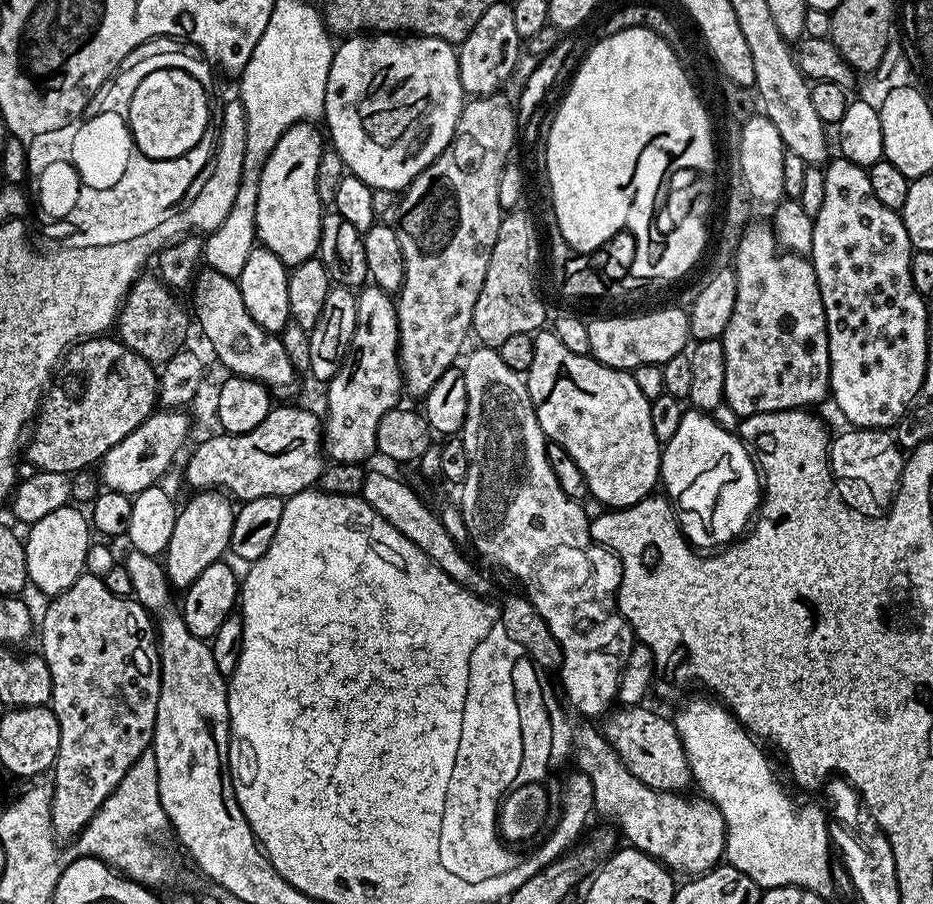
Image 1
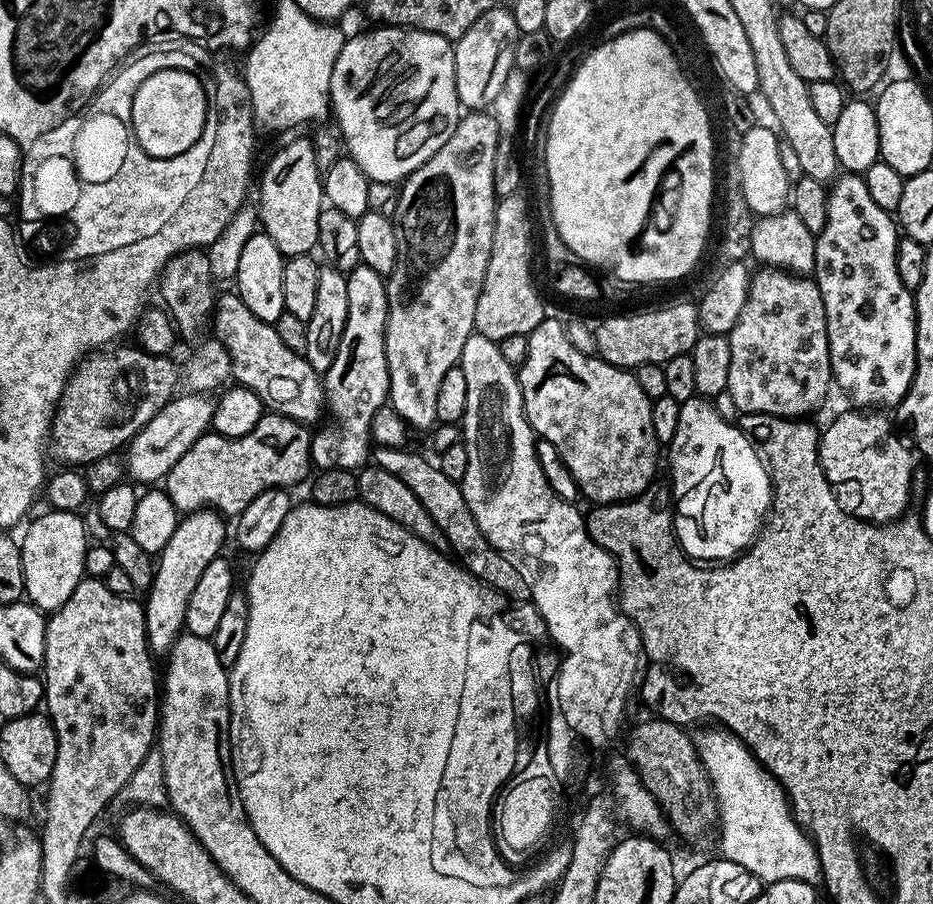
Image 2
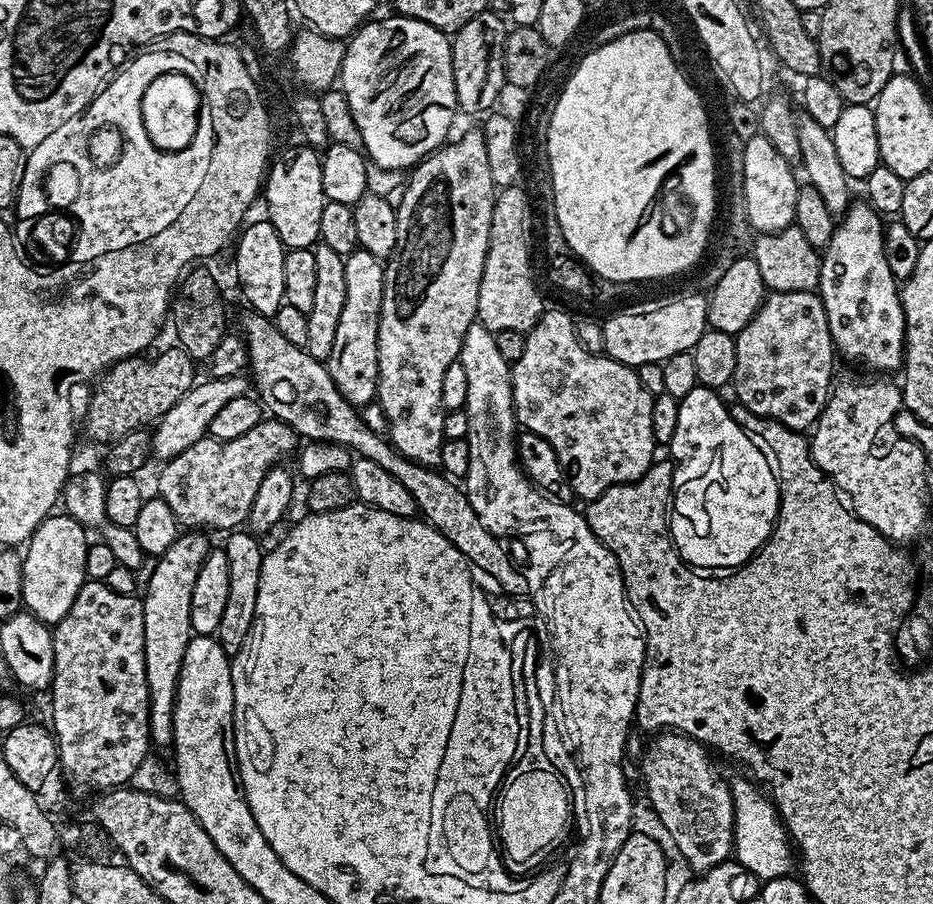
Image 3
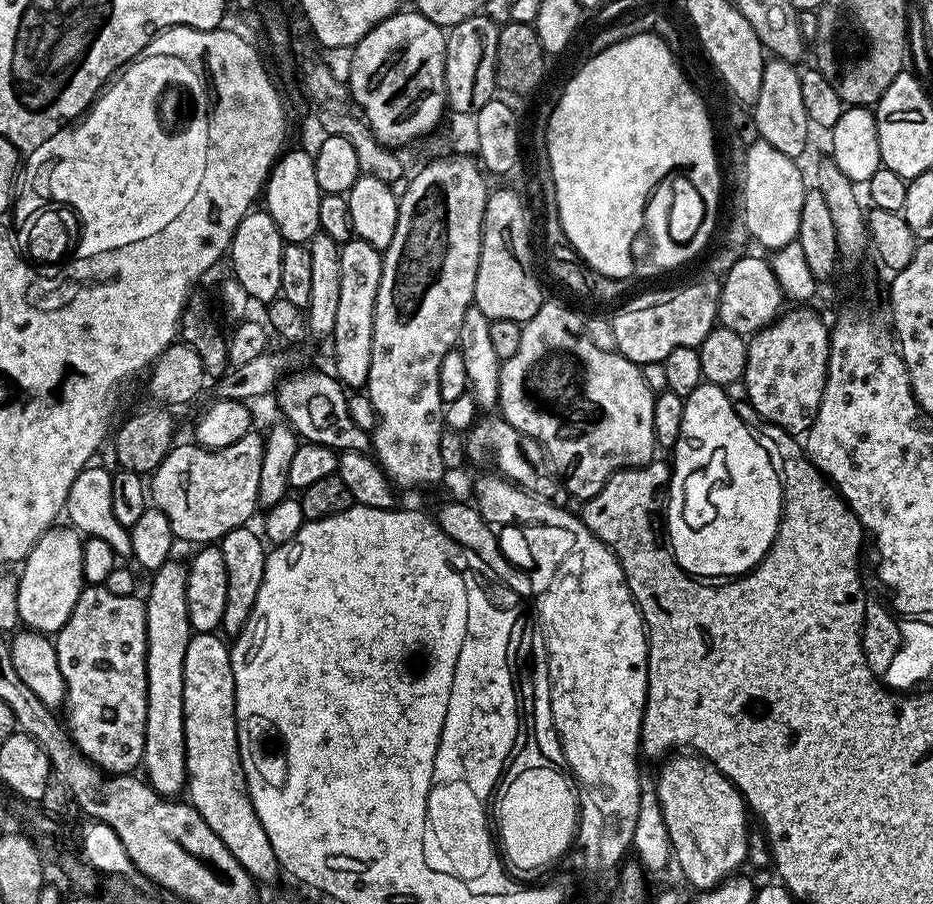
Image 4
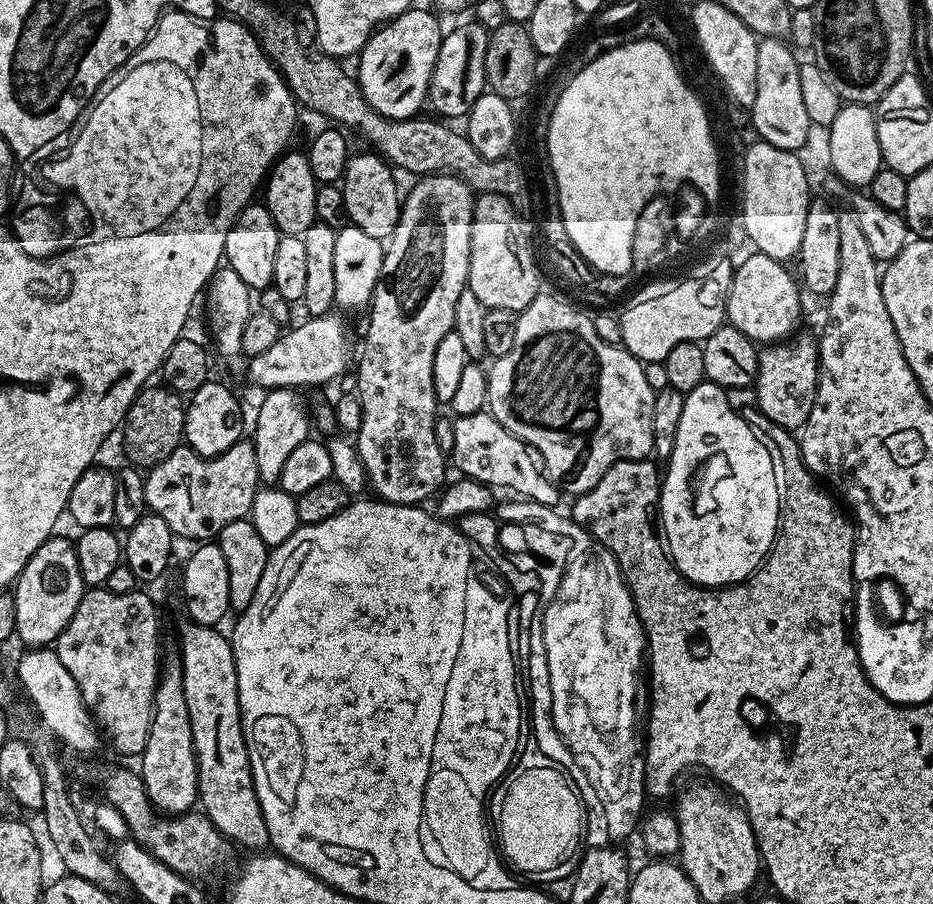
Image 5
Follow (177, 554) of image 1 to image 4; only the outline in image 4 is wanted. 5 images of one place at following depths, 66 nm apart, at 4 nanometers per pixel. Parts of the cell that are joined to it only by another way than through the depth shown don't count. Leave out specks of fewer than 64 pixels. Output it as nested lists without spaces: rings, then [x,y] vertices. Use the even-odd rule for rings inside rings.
[[[169,558],[161,568],[151,573],[152,585],[149,586],[148,596],[146,595],[144,600],[146,610],[146,730],[144,731],[142,772],[149,786],[158,795],[169,798],[179,797],[185,791],[188,782],[182,686],[186,666],[186,646],[190,646],[194,635],[186,606],[188,566],[183,559],[181,561],[176,559]]]

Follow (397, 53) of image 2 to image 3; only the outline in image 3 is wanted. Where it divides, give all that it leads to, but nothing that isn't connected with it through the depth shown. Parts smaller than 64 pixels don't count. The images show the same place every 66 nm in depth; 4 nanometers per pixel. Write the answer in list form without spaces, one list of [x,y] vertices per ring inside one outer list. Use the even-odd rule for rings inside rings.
[[[399,14],[391,15],[385,20],[369,19],[347,41],[338,88],[344,92],[349,103],[367,159],[378,167],[394,171],[411,170],[449,139],[452,111],[455,113],[458,108],[452,69],[452,42],[445,33],[426,22]]]

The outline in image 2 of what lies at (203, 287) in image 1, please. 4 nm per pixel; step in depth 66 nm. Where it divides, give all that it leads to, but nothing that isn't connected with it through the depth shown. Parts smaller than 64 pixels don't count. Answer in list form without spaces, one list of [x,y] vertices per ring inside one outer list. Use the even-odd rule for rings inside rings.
[[[228,290],[225,296],[223,293],[217,299],[211,327],[215,339],[220,340],[228,351],[232,363],[232,380],[239,387],[249,388],[251,392],[258,394],[269,413],[285,416],[305,426],[315,425],[315,420],[320,415],[325,415],[324,381],[321,373],[310,366],[304,355],[299,356],[286,348],[274,324],[262,322],[262,318],[254,318],[246,302],[242,302],[235,291]]]

